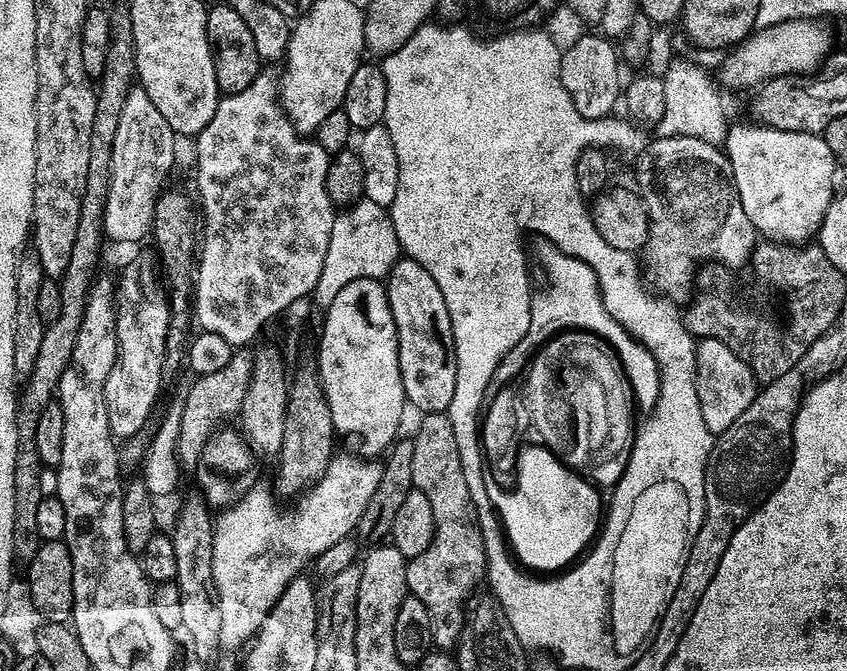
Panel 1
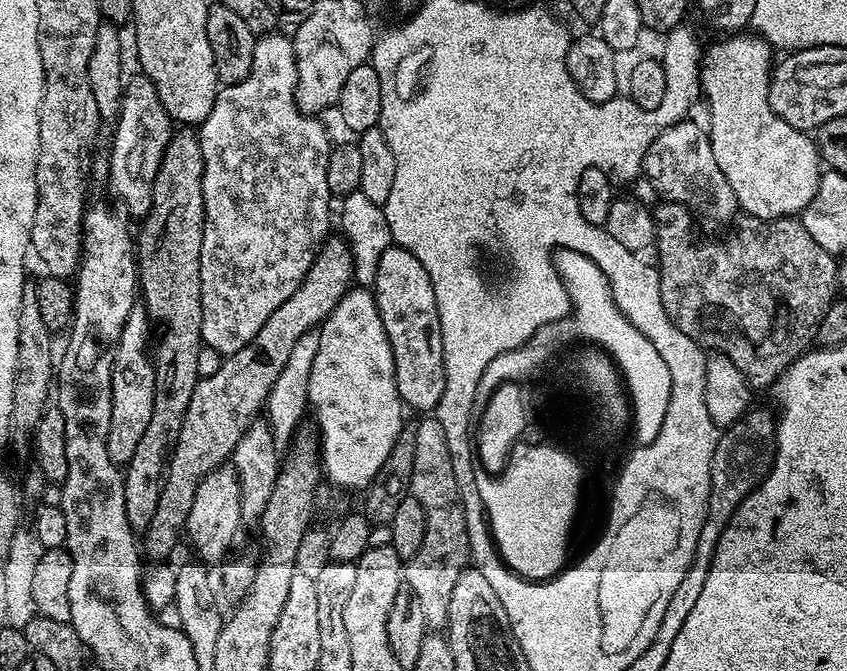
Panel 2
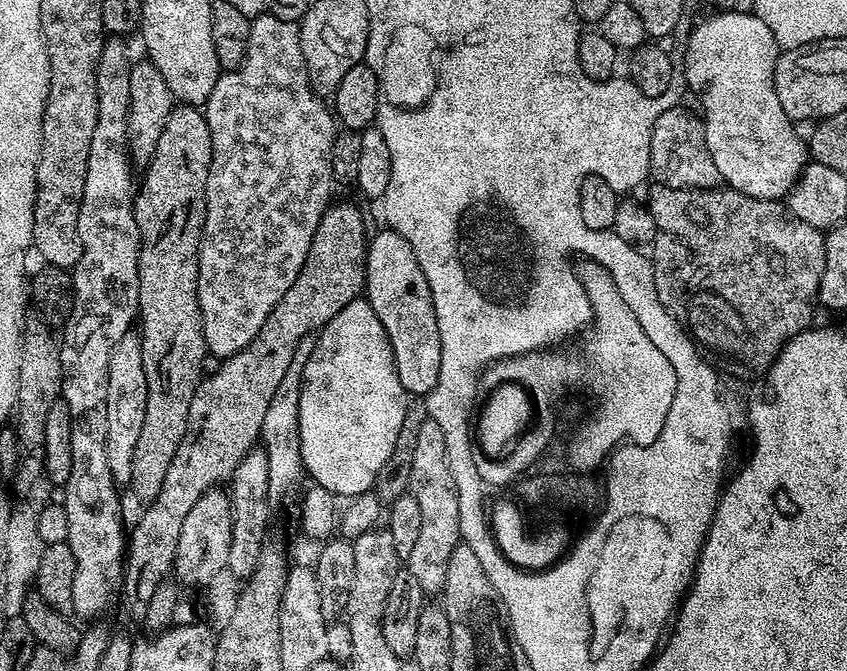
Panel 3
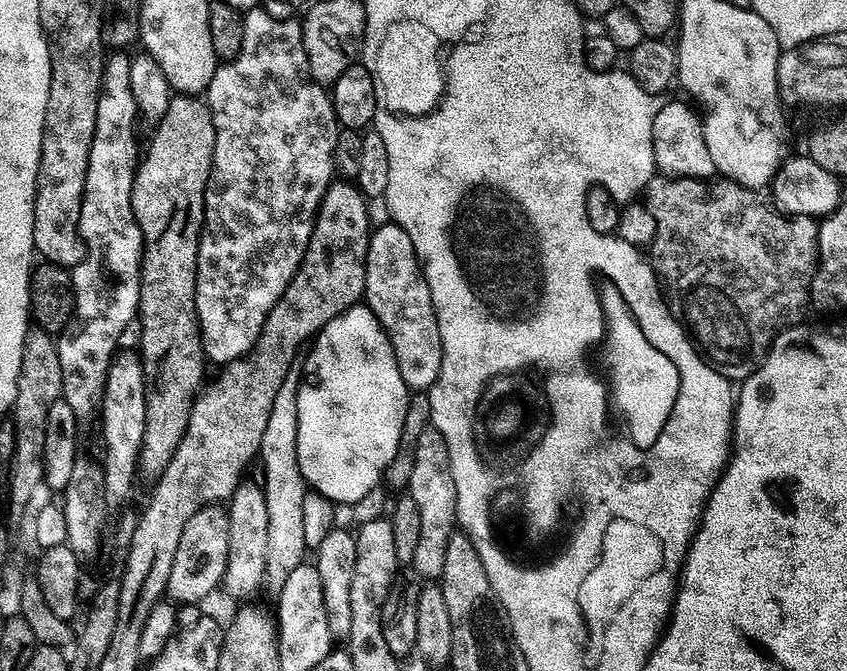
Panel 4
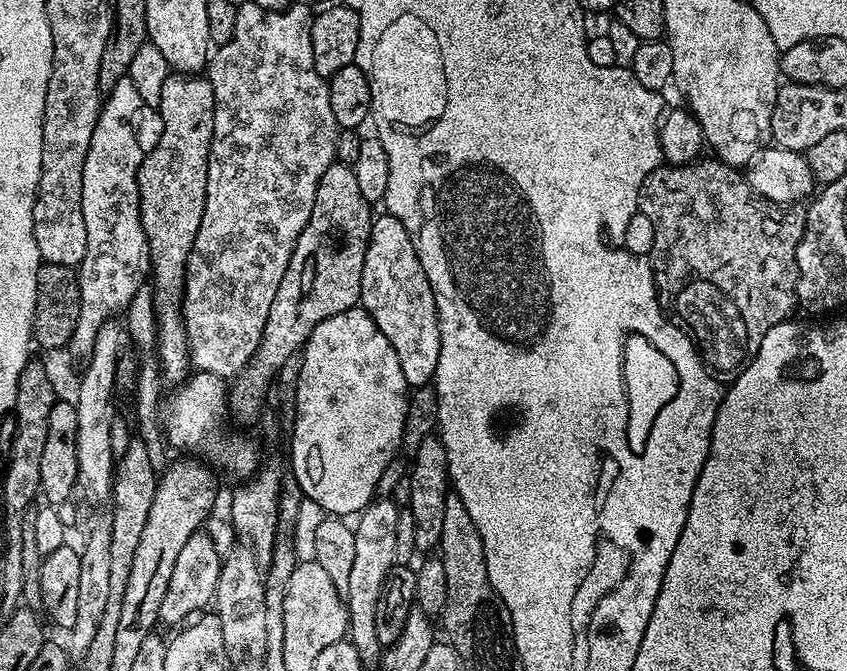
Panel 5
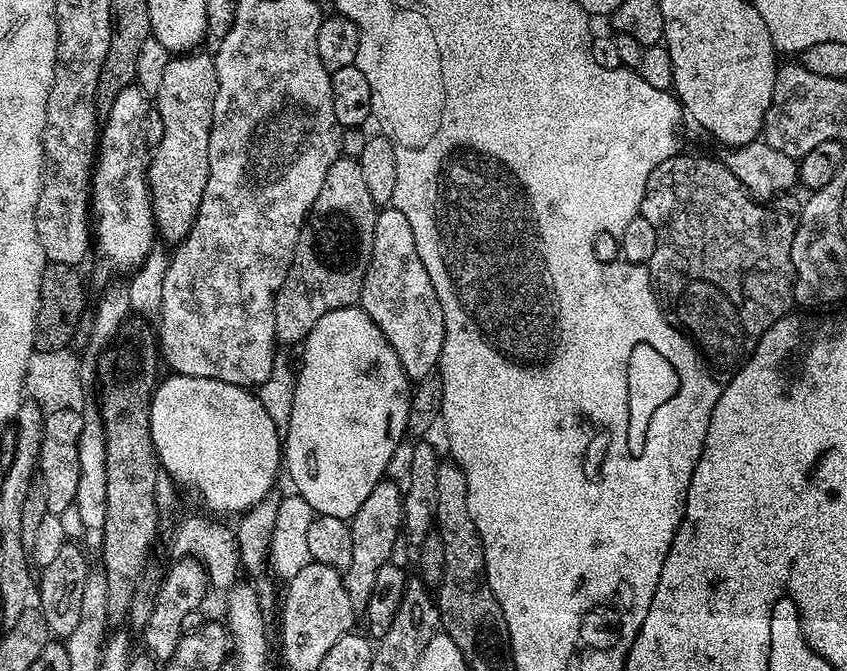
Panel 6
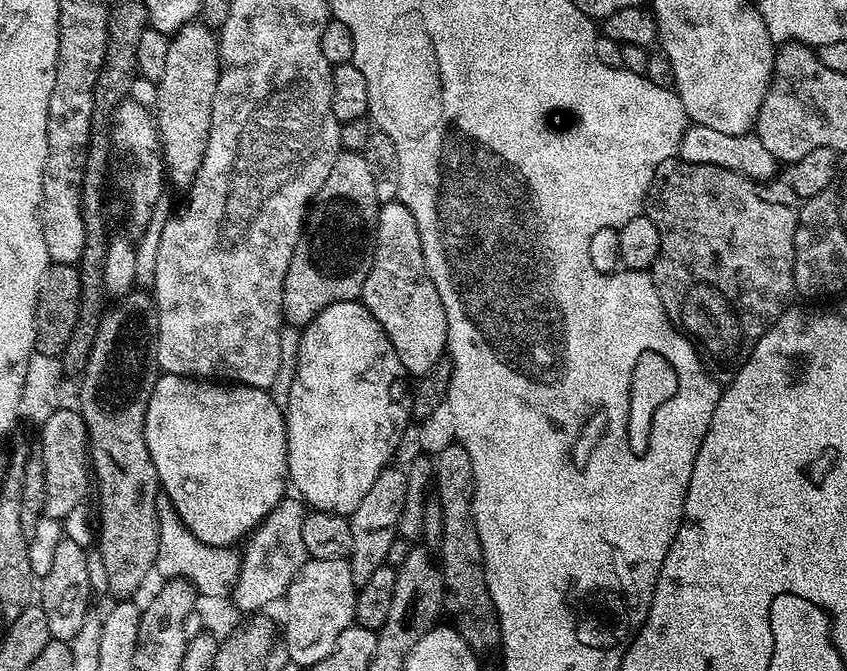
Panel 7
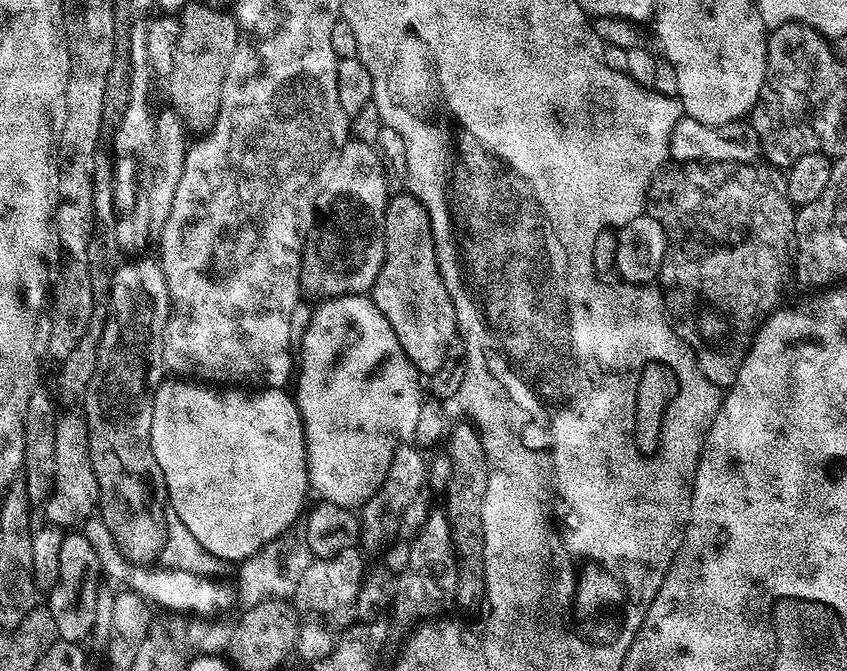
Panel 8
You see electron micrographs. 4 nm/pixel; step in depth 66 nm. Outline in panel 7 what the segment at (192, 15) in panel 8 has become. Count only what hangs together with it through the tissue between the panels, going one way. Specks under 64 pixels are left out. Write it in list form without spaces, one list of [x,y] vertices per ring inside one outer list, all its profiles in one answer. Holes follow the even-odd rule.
[[[193,22],[182,26],[169,39],[166,50],[166,67],[162,69],[162,78],[154,88],[154,120],[158,125],[158,148],[162,153],[162,165],[169,185],[177,184],[180,190],[186,190],[202,166],[206,154],[206,142],[210,134],[210,114],[212,99],[220,77],[220,41],[217,33],[203,22]]]

